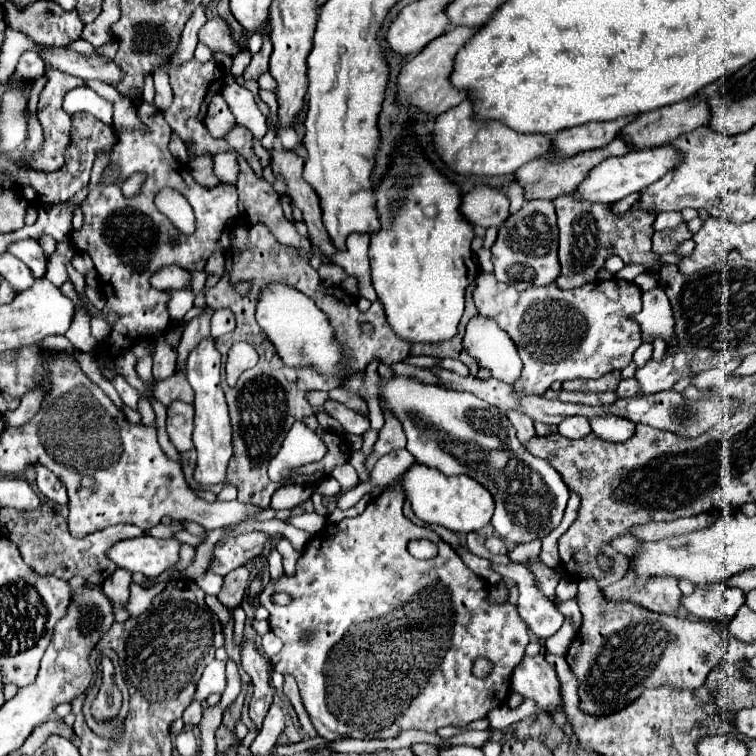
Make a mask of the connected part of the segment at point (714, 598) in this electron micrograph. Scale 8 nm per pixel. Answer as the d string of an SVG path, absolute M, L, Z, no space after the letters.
M716 584L710 590L694 590L690 596L682 596L682 606L708 622L724 622L728 624L738 608L746 602L746 594L738 588L728 588L724 584Z

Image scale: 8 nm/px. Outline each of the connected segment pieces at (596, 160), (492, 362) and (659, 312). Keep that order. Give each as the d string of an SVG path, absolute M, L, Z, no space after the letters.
M616 138L616 140L612 140L610 144L606 144L606 146L598 148L598 150L590 150L590 152L584 152L584 154L576 154L576 156L566 158L566 160L556 162L556 164L550 164L550 162L544 162L544 160L540 162L540 160L536 158L536 160L532 160L532 162L520 166L520 168L514 172L514 182L524 188L524 198L526 198L526 202L530 202L530 200L556 200L558 196L572 192L572 190L586 178L586 174L588 174L594 166L598 166L602 160L606 160L606 158L610 158L610 156L622 156L622 154L626 154L626 152L628 152L628 144L626 144L622 138Z
M478 314L466 326L464 350L476 358L480 370L490 370L492 378L512 384L520 378L522 360L512 338L494 322Z
M654 288L642 294L642 312L634 314L634 320L640 326L640 332L644 336L650 336L650 340L662 338L668 348L676 346L676 328L674 328L674 314L670 300L666 298L662 288Z

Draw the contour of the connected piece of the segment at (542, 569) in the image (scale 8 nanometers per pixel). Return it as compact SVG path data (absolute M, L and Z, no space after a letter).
M530 562L530 570L534 570L534 578L538 578L538 584L542 586L542 592L550 598L550 602L556 602L556 586L560 582L560 574L554 568L542 566L542 562Z

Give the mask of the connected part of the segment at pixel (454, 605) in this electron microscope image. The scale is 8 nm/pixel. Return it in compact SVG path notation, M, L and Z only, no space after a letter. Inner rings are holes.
M402 476L396 478L394 482L390 482L384 492L376 498L372 498L366 506L366 510L356 516L356 518L344 518L338 524L326 524L322 530L318 530L318 536L314 534L310 538L310 542L306 544L302 556L296 562L296 572L292 576L282 574L276 582L270 580L262 592L258 594L258 602L270 612L268 616L268 624L270 630L282 640L282 650L270 658L270 666L272 670L280 672L280 674L290 674L296 678L298 688L300 688L300 696L302 702L310 714L310 720L318 732L320 738L332 742L332 740L340 740L340 738L394 738L398 736L402 730L424 730L424 732L436 732L436 728L446 726L446 724L454 724L454 726L466 726L472 720L480 720L486 718L486 714L492 708L498 708L502 704L508 702L510 696L510 676L512 670L518 666L518 662L524 658L524 650L528 646L528 628L522 622L522 618L518 618L518 610L512 604L504 604L504 606L494 606L486 602L488 596L488 582L484 582L482 578L478 578L464 562L462 558L430 528L422 528L416 526L414 522L410 522L404 514L402 514L402 504L404 504L404 490L402 490ZM416 538L426 538L432 540L438 546L438 556L432 560L418 560L414 556L410 556L410 552L406 550L410 540ZM274 588L278 588L278 592L286 592L292 596L292 602L288 606L276 606L270 602L270 596L274 594ZM474 658L488 658L494 662L494 670L490 676L486 678L476 678L472 674L472 662Z

